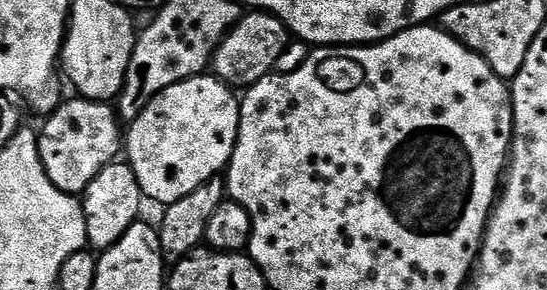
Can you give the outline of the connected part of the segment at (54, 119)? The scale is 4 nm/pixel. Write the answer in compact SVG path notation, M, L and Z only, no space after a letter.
M71 97L71 102L63 101L58 109L49 115L38 134L40 160L48 172L48 180L60 188L60 192L81 196L86 193L88 184L100 176L100 172L110 162L115 161L124 150L124 130L120 125L117 109L108 102L90 102L87 98Z

